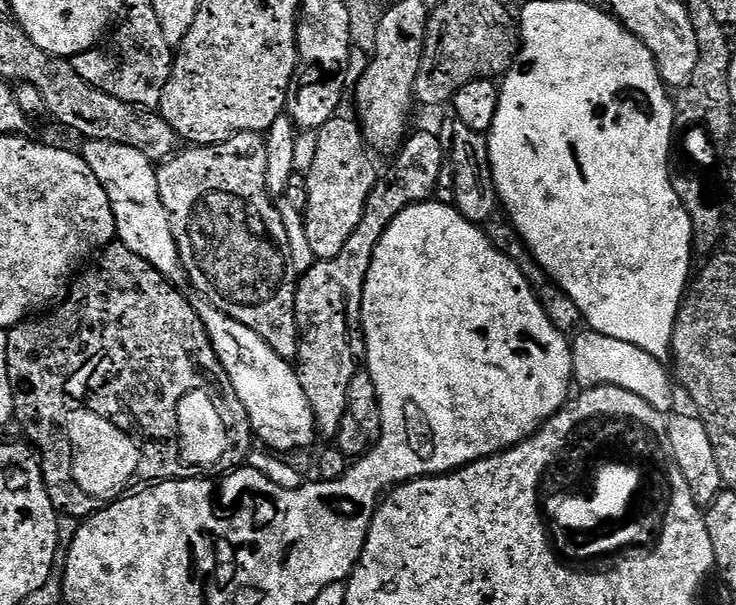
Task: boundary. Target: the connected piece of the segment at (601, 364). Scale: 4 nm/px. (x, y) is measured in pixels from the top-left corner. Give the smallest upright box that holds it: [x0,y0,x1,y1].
[570,330,676,414]

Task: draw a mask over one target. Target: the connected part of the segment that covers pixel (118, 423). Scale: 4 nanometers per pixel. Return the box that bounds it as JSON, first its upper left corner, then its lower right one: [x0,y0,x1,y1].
[7,242,222,518]

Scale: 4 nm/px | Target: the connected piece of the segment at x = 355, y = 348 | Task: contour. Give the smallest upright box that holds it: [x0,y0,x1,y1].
[296,226,381,437]

